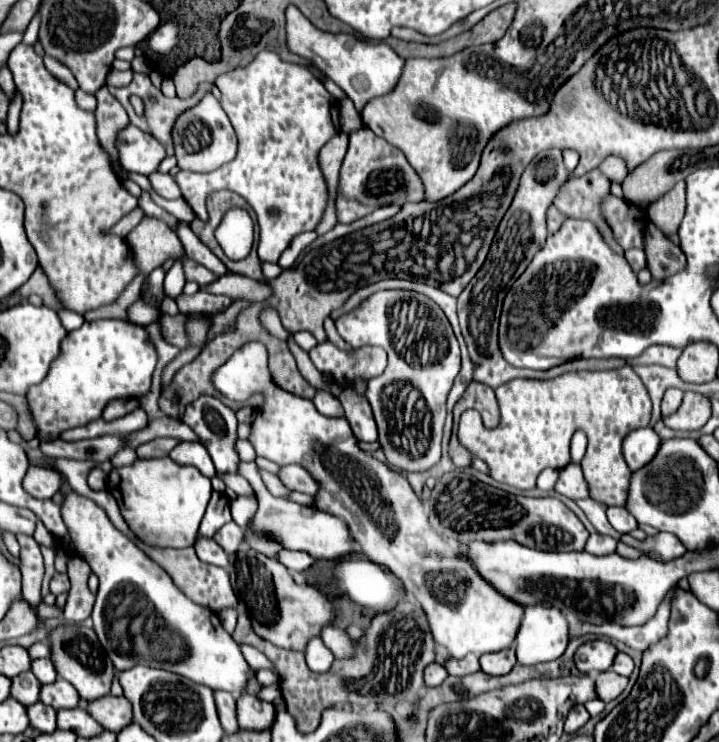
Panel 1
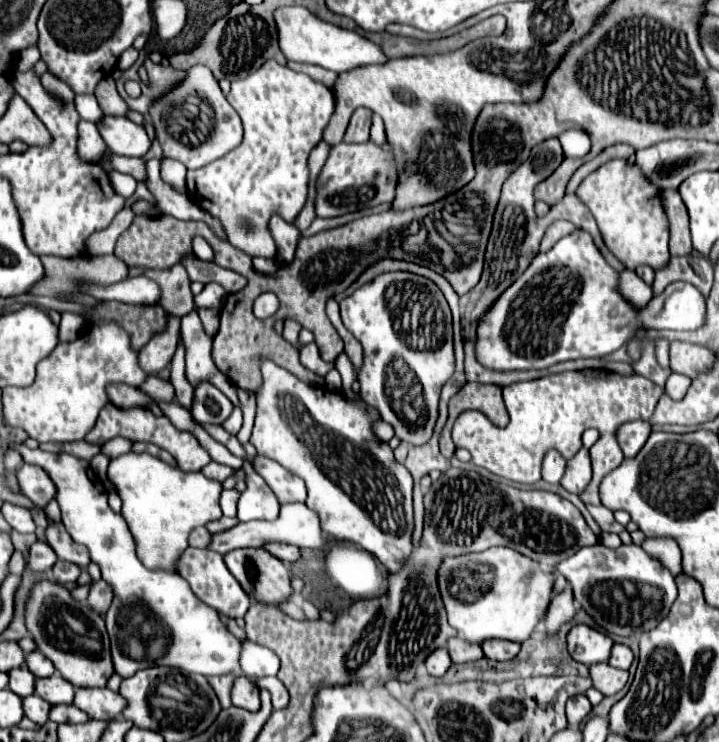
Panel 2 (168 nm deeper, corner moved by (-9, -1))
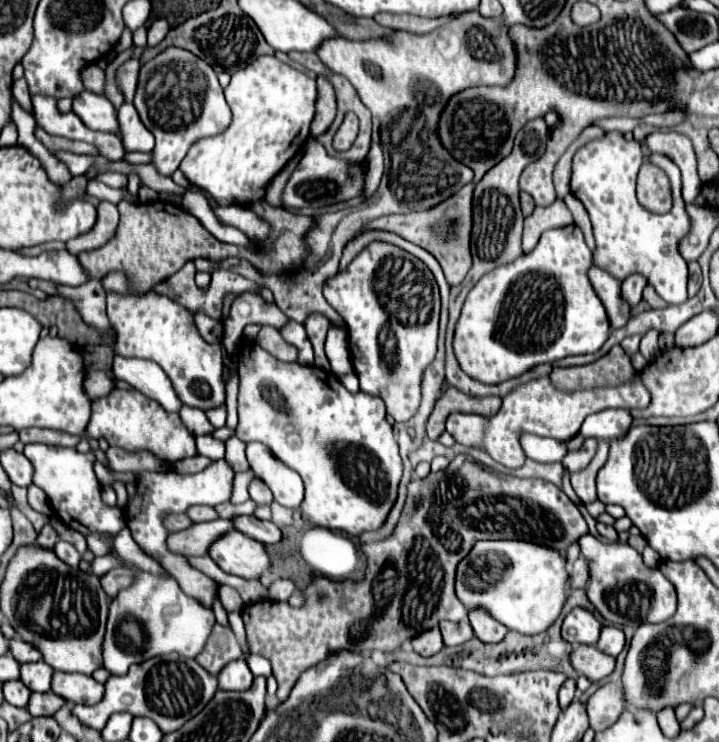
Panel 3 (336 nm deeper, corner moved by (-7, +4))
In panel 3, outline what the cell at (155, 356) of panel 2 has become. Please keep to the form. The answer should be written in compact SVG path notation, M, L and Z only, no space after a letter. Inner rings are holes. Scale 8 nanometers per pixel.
M108 293L108 319L114 329L118 329L114 353L120 357L156 361L170 377L184 405L206 411L224 403L222 347L210 345L200 337L188 309L170 301L170 297L158 297L156 293L148 293L146 297L110 297Z

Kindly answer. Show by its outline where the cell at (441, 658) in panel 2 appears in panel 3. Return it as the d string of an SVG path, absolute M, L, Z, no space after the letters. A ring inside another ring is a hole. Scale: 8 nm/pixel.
M430 629L430 633L422 633L422 637L416 637L416 639L412 641L412 647L414 647L414 651L420 653L422 657L432 657L432 655L440 653L440 649L444 647L440 629Z

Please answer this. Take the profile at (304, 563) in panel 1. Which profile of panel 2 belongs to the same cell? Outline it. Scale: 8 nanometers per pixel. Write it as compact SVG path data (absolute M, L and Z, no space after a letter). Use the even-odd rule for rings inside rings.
M272 542L268 546L262 546L266 548L270 554L274 554L276 558L280 558L282 562L296 562L300 558L300 550L292 544L282 544L282 542Z

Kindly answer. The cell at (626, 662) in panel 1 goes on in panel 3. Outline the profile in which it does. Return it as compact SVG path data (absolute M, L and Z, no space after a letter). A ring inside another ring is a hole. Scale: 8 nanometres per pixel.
M604 627L602 629L602 637L596 645L602 653L608 653L612 657L618 657L620 651L624 649L624 633L616 627Z

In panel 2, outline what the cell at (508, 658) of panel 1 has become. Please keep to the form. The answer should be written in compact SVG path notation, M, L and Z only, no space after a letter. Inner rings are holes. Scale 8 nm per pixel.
M494 638L494 640L488 640L488 642L482 642L482 650L484 650L484 656L490 658L490 660L510 660L518 654L520 644Z

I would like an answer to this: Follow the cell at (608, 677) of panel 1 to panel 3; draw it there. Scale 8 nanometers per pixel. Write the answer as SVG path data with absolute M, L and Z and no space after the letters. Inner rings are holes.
M578 645L578 647L574 647L574 651L570 655L570 661L574 663L574 669L580 675L588 677L592 683L610 677L614 667L616 667L616 659L614 657L610 657L606 653L600 653L592 645Z

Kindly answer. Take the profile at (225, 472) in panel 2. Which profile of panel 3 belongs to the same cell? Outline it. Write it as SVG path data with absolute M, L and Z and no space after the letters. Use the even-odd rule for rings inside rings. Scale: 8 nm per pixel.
M196 455L192 459L182 459L178 463L174 463L174 471L182 471L182 473L200 473L202 469L206 469L206 465L210 465L212 461L208 457L202 457L202 455Z

